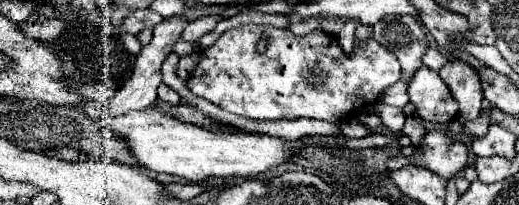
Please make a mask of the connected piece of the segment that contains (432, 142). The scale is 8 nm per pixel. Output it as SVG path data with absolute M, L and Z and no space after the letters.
M431 130L421 140L421 144L415 146L415 152L411 158L405 158L405 156L393 158L387 162L387 168L395 170L407 164L415 164L415 166L423 166L439 174L441 178L449 180L465 168L467 158L469 158L469 150L463 142L455 142L449 136L437 130Z

